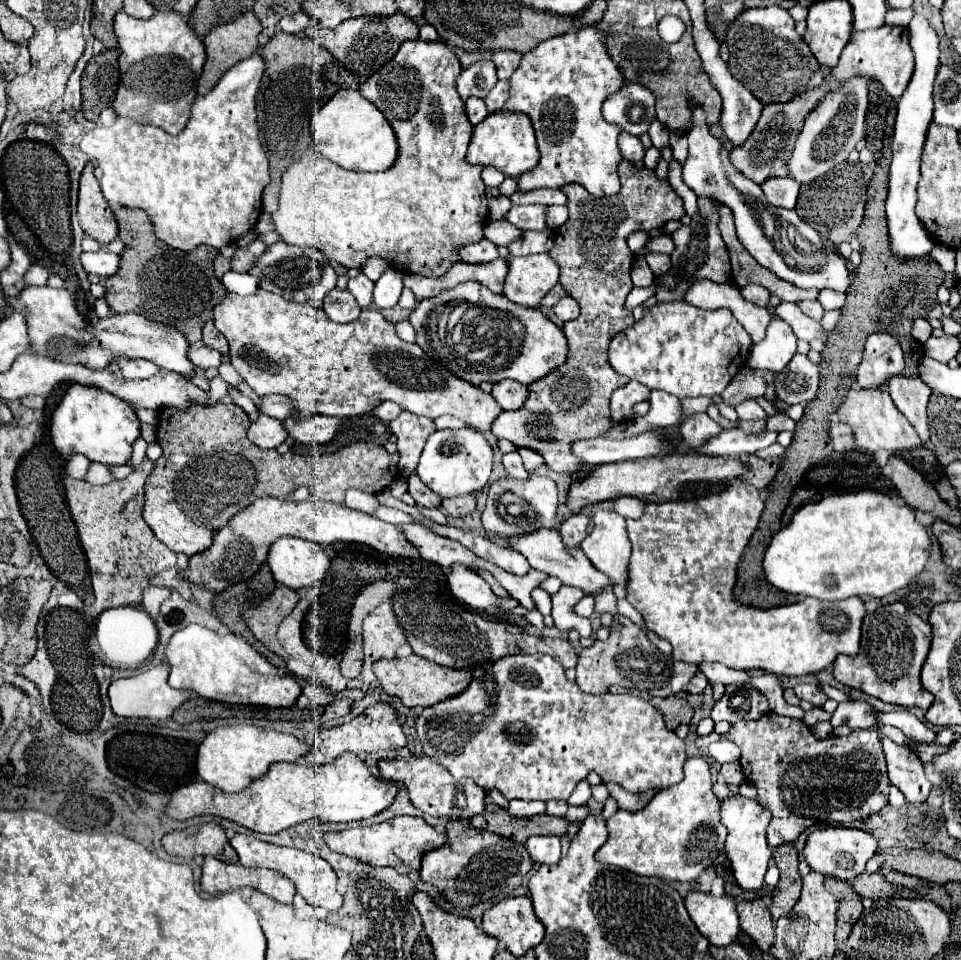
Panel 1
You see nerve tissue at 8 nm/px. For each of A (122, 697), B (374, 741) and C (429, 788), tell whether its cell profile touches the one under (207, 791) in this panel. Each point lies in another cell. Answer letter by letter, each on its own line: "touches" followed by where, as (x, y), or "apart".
A: apart
B: touches (342, 754)
C: touches (389, 781)

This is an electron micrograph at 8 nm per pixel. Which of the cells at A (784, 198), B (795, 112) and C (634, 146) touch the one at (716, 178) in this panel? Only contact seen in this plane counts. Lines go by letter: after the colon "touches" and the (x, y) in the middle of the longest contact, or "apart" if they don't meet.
A: touches (771, 202)
B: touches (739, 171)
C: apart

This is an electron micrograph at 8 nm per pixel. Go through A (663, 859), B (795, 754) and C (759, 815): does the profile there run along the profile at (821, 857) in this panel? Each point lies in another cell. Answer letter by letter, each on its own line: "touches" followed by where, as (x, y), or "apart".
A: apart
B: touches (838, 825)
C: apart

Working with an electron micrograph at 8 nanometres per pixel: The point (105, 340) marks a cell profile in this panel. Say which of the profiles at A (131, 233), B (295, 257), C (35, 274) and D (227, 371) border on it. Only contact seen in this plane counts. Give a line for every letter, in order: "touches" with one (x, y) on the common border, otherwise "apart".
A: touches (155, 322)
B: apart
C: touches (36, 285)
D: apart

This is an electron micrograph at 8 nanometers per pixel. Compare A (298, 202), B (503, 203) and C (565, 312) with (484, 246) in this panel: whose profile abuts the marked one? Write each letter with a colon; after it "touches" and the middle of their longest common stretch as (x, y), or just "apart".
A: touches (469, 245)
B: apart
C: apart

